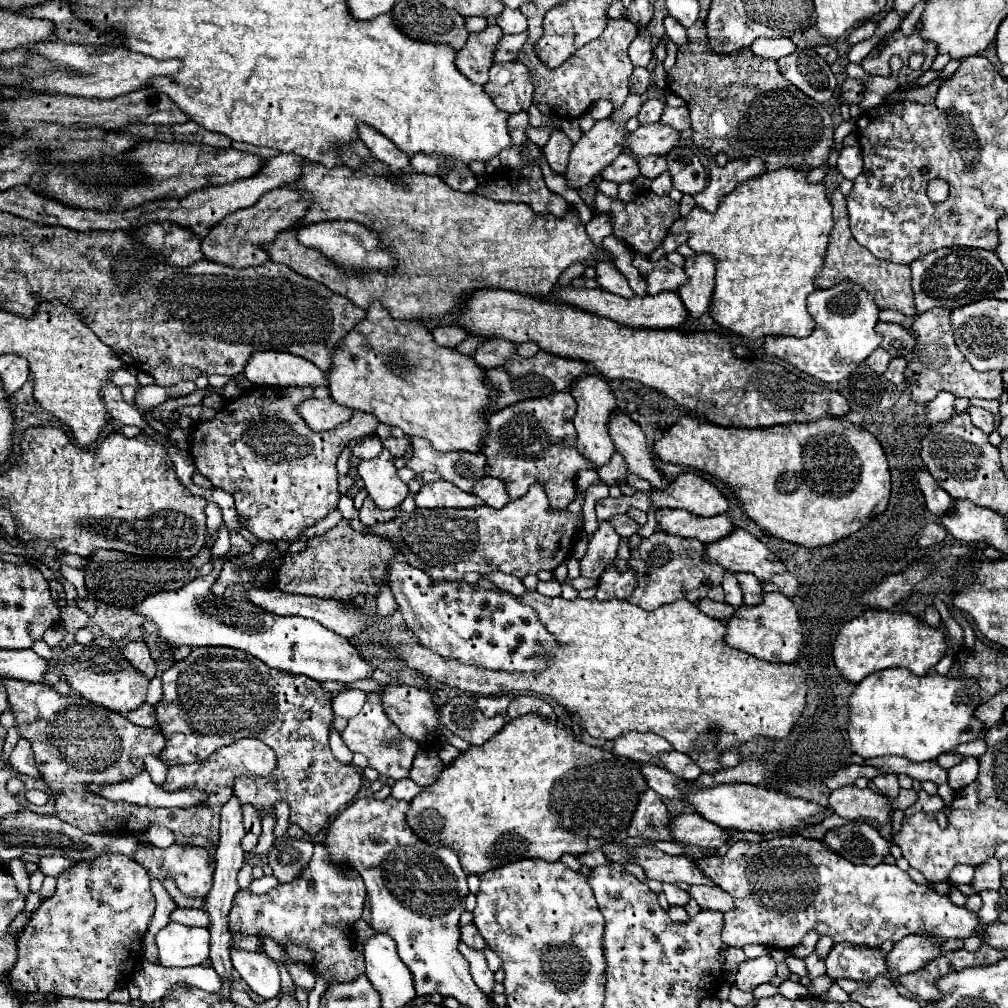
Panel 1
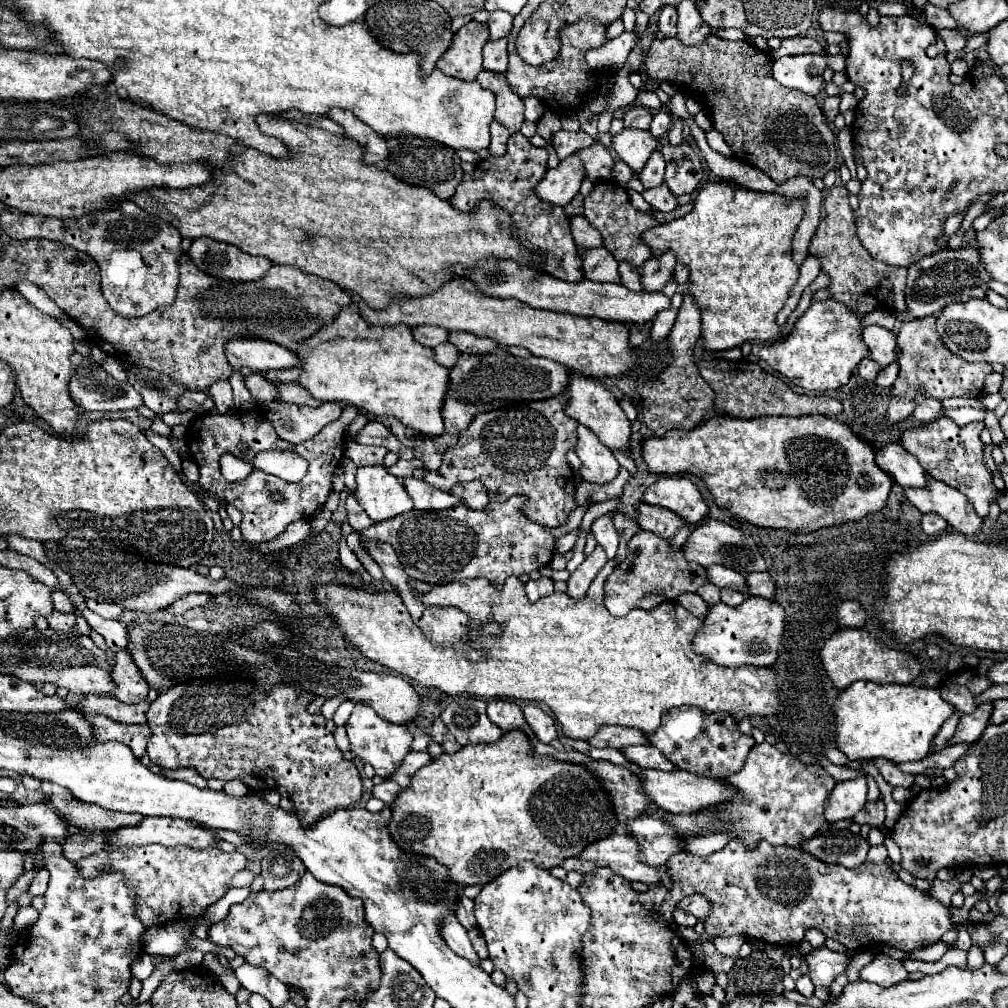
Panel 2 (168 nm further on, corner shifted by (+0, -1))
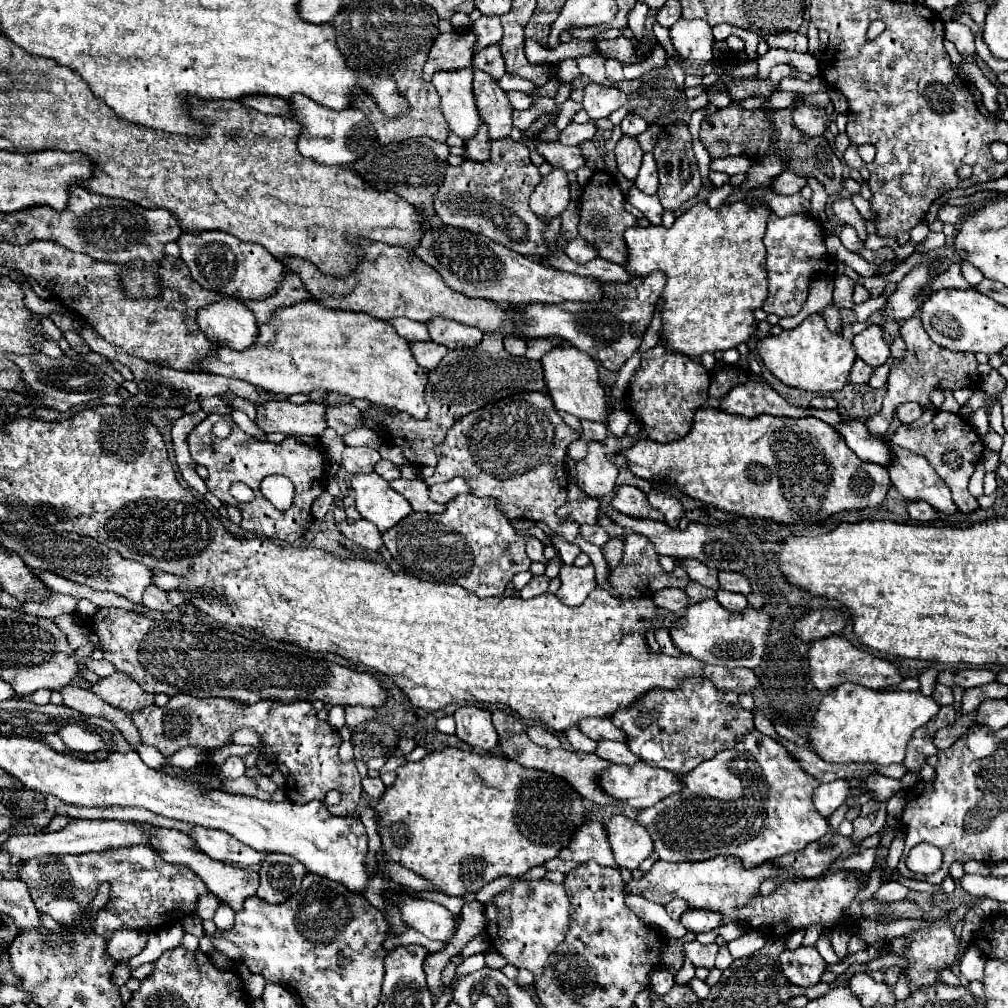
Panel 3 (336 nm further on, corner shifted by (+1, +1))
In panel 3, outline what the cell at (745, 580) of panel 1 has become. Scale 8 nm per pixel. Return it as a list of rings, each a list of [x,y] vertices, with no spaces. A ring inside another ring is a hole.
[[[677,559],[677,565],[681,565],[687,571],[687,575],[689,575],[691,581],[697,581],[697,583],[701,583],[705,587],[715,589],[715,591],[719,589],[717,571],[705,567],[701,561],[697,561],[697,559]]]

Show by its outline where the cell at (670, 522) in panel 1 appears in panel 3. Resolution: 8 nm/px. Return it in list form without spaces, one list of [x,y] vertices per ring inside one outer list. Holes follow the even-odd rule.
[[[621,485],[611,499],[613,509],[629,515],[629,517],[639,517],[639,519],[653,519],[661,521],[661,513],[647,503],[647,495],[631,485]]]

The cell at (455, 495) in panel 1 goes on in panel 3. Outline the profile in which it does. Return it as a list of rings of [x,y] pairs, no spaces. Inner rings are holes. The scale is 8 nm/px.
[[[397,479],[397,481],[391,481],[389,487],[399,491],[411,503],[413,511],[421,511],[421,513],[441,513],[441,511],[445,511],[445,505],[433,503],[429,499],[429,489],[421,479],[413,479],[413,481]]]

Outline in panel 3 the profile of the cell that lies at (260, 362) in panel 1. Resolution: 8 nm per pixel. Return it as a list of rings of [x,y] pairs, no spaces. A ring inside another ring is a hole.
[[[221,299],[201,307],[197,325],[209,339],[233,349],[247,349],[257,339],[257,321],[251,309],[237,299]]]

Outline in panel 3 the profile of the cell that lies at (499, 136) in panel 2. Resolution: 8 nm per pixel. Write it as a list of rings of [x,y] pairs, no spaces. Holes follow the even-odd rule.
[[[479,125],[477,133],[475,133],[471,139],[465,139],[463,159],[485,161],[485,159],[489,159],[489,147],[491,147],[491,141],[489,141],[489,137],[487,137],[485,125]]]

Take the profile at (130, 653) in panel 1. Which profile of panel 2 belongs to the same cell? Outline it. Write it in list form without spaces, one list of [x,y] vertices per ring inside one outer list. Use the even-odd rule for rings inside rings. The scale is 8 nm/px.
[[[118,649],[116,651],[114,683],[118,685],[118,693],[114,693],[114,697],[120,699],[122,703],[138,703],[138,701],[146,699],[146,695],[148,695],[150,687],[142,679],[142,673],[136,667],[128,649]]]

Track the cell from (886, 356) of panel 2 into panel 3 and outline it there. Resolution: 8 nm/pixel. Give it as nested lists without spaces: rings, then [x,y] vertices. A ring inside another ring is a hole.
[[[871,325],[863,333],[855,335],[853,347],[855,347],[857,357],[861,357],[871,367],[883,365],[889,357],[889,345],[883,341],[883,333],[879,325]]]

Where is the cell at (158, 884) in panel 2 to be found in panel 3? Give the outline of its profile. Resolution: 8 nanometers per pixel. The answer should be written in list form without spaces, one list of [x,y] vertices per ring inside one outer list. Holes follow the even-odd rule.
[[[131,845],[131,847],[119,847],[119,849],[99,851],[99,853],[85,853],[85,855],[33,857],[33,859],[21,863],[17,875],[23,883],[27,883],[31,899],[33,899],[39,913],[51,915],[63,927],[79,927],[79,929],[85,927],[85,929],[95,931],[97,935],[105,935],[105,939],[109,939],[119,929],[149,931],[149,929],[163,927],[165,921],[175,921],[181,915],[191,915],[191,913],[195,913],[197,897],[207,893],[205,883],[201,883],[201,879],[197,879],[197,875],[193,875],[193,871],[189,871],[187,867],[173,867],[171,863],[161,863],[161,859],[157,859],[157,853],[147,845]],[[105,881],[111,885],[107,907],[97,911],[95,921],[83,919],[87,905],[93,901],[99,885]]]

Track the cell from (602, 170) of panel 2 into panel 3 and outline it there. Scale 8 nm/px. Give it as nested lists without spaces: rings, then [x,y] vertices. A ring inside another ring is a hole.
[[[535,139],[537,153],[553,167],[561,167],[565,171],[577,171],[585,165],[585,159],[581,155],[579,147],[567,147],[559,141],[539,141]]]

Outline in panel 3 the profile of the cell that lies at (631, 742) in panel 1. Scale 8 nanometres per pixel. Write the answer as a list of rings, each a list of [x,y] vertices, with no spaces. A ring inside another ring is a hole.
[[[589,717],[589,719],[581,719],[579,721],[579,729],[593,741],[601,741],[601,739],[609,739],[609,741],[625,741],[625,733],[619,731],[609,719],[601,719],[601,717]]]

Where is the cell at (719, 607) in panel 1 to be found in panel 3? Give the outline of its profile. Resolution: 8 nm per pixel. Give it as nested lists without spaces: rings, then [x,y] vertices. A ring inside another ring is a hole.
[[[661,589],[657,593],[651,595],[653,603],[661,609],[667,609],[675,615],[679,615],[687,605],[689,605],[689,597],[685,595],[683,589]]]

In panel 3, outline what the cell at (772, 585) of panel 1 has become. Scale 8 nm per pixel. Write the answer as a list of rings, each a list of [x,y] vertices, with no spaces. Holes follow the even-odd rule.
[[[721,571],[721,573],[719,573],[719,585],[721,585],[721,589],[735,591],[735,593],[743,593],[743,595],[749,595],[749,591],[751,591],[749,581],[747,581],[741,573]]]

